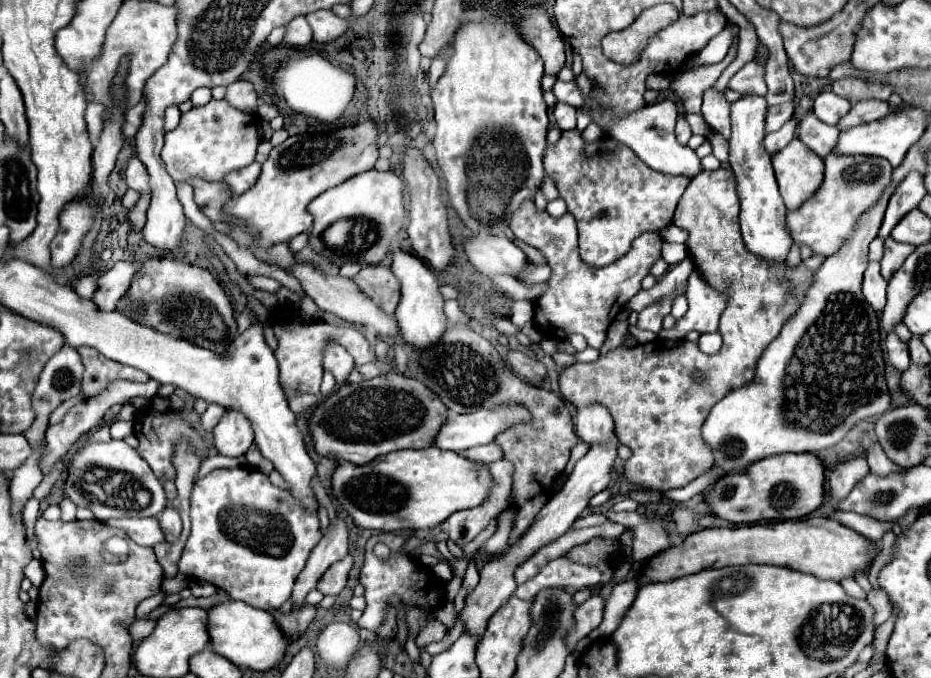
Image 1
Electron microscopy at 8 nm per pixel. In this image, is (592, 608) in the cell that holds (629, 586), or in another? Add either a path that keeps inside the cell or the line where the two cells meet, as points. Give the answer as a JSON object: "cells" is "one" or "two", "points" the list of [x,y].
{"cells":"two","points":[[589,636],[594,630],[597,630],[597,627],[600,627],[600,624],[604,619],[604,608],[606,605],[606,600]]}

